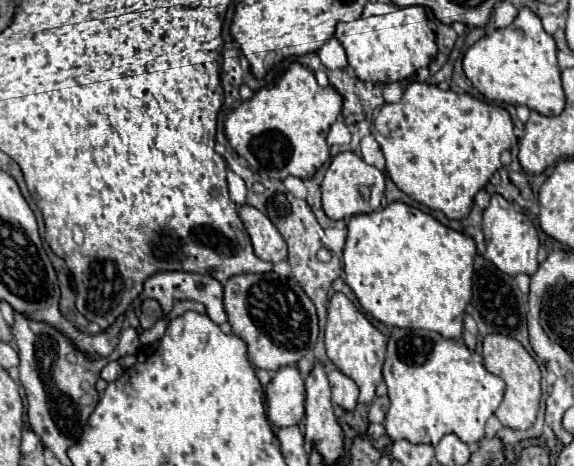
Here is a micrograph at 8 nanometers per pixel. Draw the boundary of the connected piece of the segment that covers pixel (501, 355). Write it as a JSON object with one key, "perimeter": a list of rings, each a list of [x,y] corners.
{"perimeter":[[[488,334],[484,338],[484,346],[482,346],[482,358],[484,358],[484,368],[496,376],[500,376],[506,382],[506,394],[502,404],[496,410],[496,418],[514,430],[528,430],[534,420],[536,420],[536,412],[538,412],[538,404],[540,404],[540,368],[536,364],[536,360],[526,352],[526,348],[510,336],[504,334]]]}

